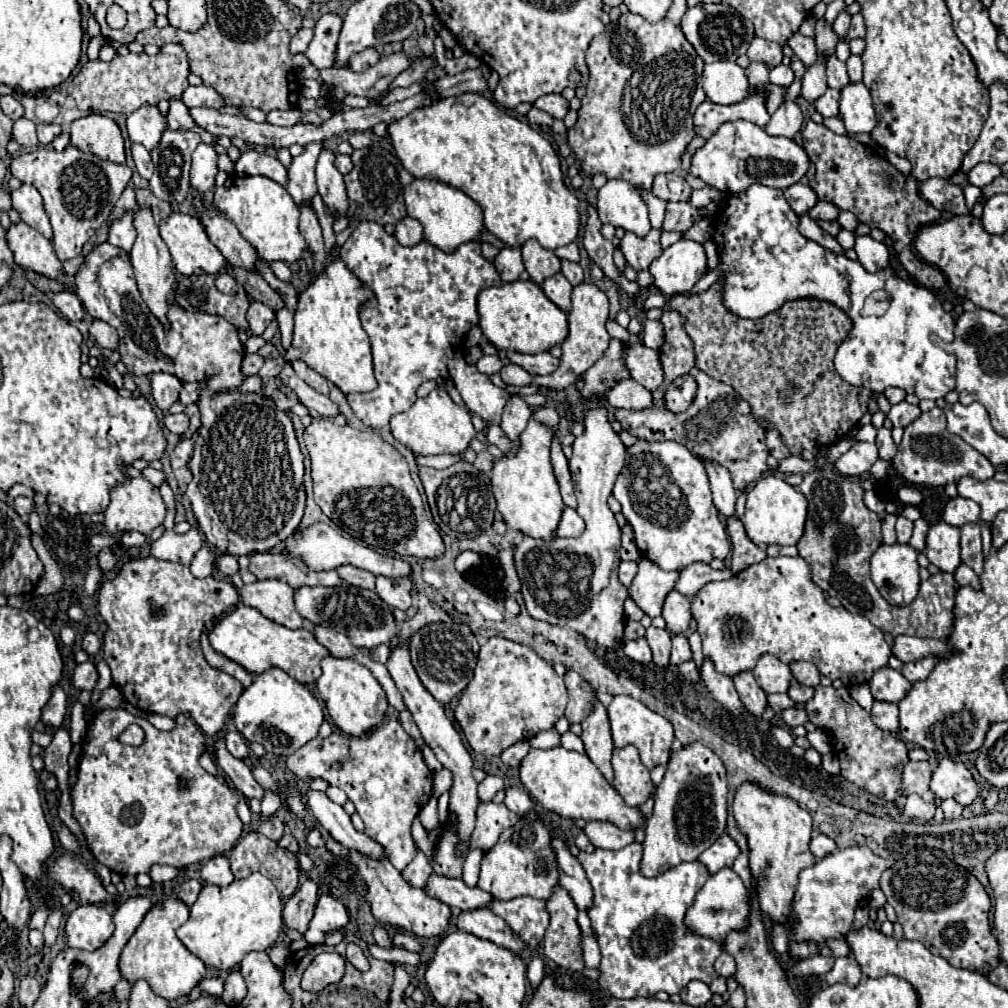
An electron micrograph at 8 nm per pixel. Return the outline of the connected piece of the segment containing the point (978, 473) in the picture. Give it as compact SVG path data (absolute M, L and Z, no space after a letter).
M934 407L928 413L922 413L920 419L916 419L904 429L904 439L898 447L896 457L892 459L892 465L906 481L930 487L940 487L946 485L948 481L958 481L964 475L986 481L996 473L992 463L982 453L972 449L960 437L946 431L946 417L944 411L938 407Z

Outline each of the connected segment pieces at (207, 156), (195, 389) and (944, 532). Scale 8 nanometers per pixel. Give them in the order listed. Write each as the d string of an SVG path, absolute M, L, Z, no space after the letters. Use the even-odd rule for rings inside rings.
M200 143L192 153L192 169L190 169L190 183L196 191L206 193L214 187L214 175L218 173L218 155L212 145Z
M186 383L186 385L182 387L182 391L180 391L178 401L180 401L182 405L196 403L196 401L198 401L198 393L202 391L202 387L204 387L204 385L200 385L200 383Z
M944 521L930 527L926 537L926 557L944 573L954 573L960 561L960 529Z

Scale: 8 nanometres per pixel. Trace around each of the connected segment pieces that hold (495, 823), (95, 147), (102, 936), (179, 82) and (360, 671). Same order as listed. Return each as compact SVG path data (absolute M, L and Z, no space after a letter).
M480 803L478 805L478 825L472 833L472 839L470 839L470 849L474 847L480 847L482 851L490 849L500 833L504 829L508 829L510 825L514 825L520 817L516 813L512 813L506 805L496 805L496 803Z
M88 115L70 125L70 143L104 161L124 163L124 139L118 125L104 115Z
M82 905L74 909L64 927L64 941L72 949L96 951L114 933L110 911L98 905Z
M176 43L162 45L158 55L146 53L128 53L126 57L116 55L112 61L88 61L80 73L68 85L68 95L76 101L76 107L82 111L96 113L132 113L142 105L158 105L162 99L182 101L182 93L188 89L188 55Z
M328 655L320 663L320 667L322 675L318 677L316 687L338 729L342 729L348 735L362 735L364 731L380 723L388 707L388 701L384 697L382 685L376 681L376 677L372 677L372 673L364 665L360 665L354 659L338 659L334 655Z

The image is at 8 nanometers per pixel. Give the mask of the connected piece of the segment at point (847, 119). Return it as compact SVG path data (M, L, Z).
M848 83L842 89L840 115L850 133L870 133L876 125L876 113L868 87L858 83Z

